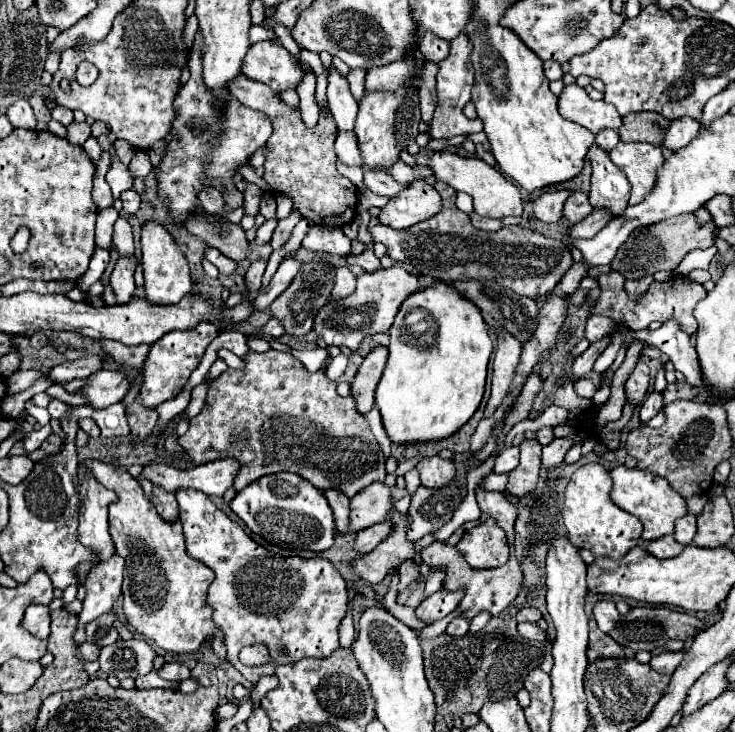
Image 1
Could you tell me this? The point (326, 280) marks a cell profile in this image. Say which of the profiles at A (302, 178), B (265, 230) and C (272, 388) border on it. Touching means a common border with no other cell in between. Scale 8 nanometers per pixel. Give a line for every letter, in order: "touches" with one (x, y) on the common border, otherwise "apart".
A: apart
B: apart
C: apart

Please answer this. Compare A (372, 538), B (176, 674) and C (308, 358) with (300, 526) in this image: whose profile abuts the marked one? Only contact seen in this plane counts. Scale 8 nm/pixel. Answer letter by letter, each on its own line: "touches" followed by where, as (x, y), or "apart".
A: apart
B: apart
C: apart

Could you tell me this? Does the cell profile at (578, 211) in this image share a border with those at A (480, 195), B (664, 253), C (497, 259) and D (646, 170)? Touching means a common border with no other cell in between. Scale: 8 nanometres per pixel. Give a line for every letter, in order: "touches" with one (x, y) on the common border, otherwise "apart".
A: apart
B: apart
C: apart
D: apart

